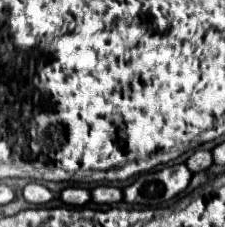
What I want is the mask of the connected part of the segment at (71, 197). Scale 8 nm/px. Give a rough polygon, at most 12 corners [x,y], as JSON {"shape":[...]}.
{"shape":[[63,188],[61,200],[69,206],[85,206],[91,196],[83,188]]}

